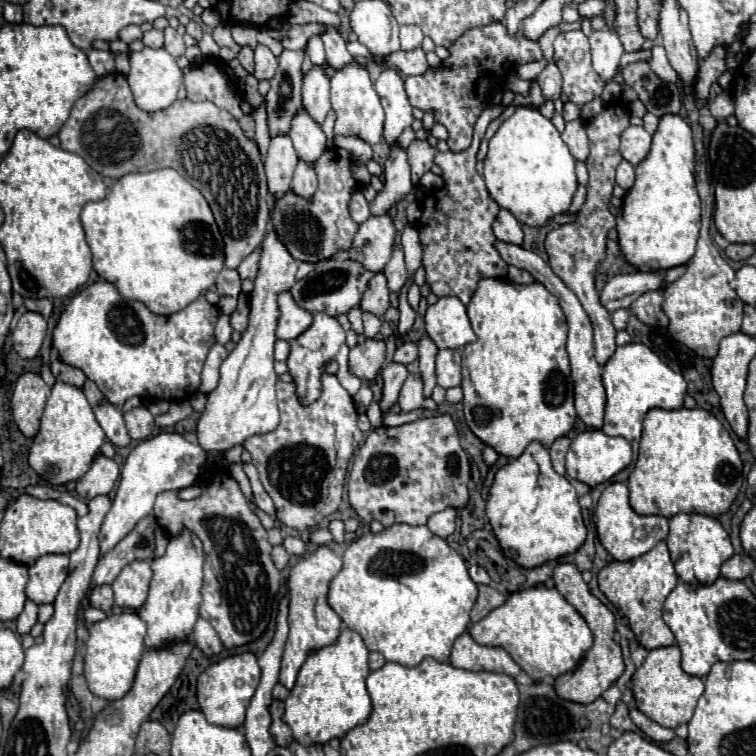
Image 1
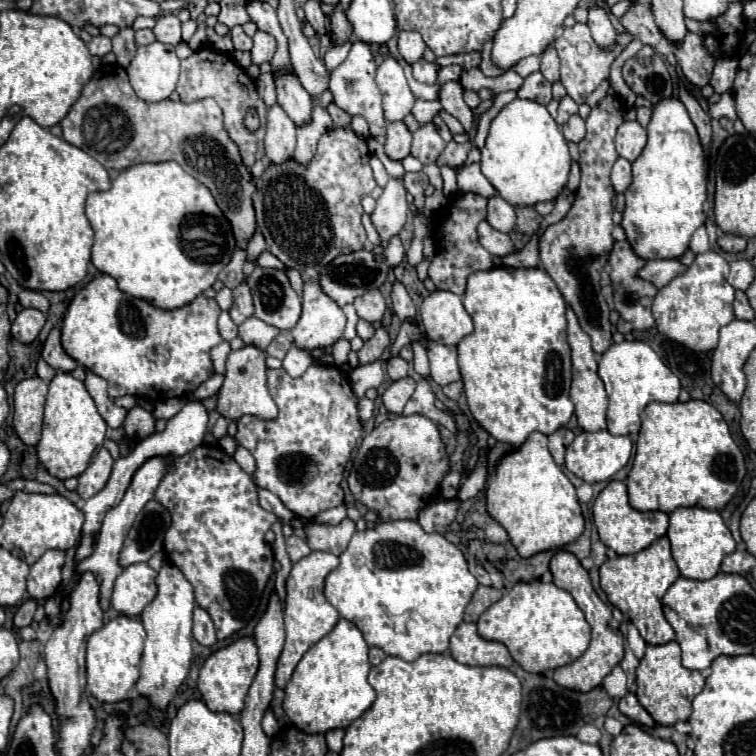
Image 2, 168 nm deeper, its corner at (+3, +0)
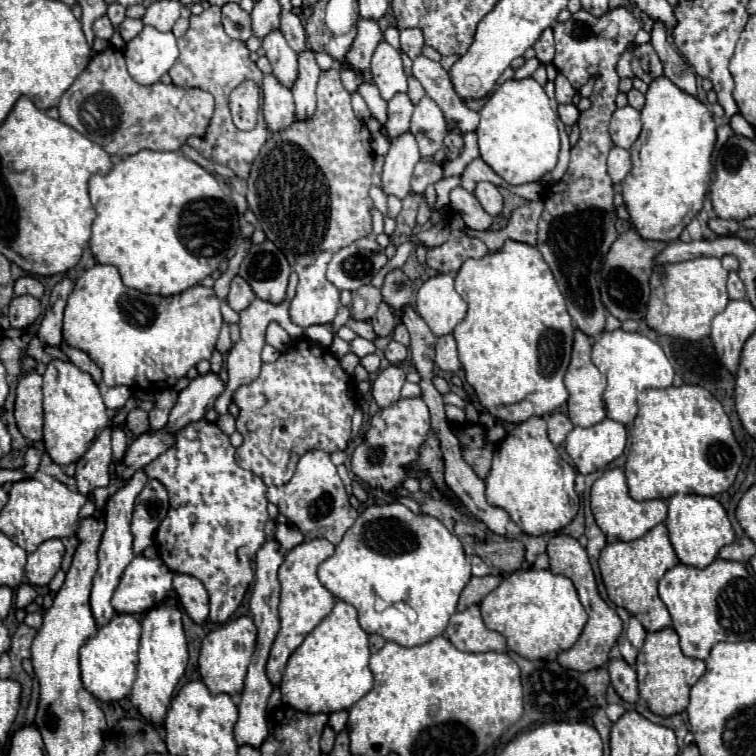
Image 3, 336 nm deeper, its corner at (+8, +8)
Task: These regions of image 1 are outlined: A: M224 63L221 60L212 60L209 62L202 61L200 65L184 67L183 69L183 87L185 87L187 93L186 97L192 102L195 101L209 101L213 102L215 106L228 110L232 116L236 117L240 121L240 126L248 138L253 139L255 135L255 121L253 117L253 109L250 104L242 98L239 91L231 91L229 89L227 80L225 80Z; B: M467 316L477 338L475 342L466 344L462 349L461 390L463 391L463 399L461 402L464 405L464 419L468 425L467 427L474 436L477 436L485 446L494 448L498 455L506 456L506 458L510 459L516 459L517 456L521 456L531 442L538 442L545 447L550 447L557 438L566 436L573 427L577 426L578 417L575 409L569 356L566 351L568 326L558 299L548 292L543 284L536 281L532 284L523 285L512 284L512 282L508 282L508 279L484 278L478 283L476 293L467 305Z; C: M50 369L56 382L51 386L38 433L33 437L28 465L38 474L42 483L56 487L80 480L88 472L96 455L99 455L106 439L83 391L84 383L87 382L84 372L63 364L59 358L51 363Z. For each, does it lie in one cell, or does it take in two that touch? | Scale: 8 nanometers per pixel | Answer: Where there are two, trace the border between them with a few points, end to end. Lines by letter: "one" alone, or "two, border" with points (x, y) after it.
A: one
B: one
C: two, border (56, 381), (64, 381), (82, 389)

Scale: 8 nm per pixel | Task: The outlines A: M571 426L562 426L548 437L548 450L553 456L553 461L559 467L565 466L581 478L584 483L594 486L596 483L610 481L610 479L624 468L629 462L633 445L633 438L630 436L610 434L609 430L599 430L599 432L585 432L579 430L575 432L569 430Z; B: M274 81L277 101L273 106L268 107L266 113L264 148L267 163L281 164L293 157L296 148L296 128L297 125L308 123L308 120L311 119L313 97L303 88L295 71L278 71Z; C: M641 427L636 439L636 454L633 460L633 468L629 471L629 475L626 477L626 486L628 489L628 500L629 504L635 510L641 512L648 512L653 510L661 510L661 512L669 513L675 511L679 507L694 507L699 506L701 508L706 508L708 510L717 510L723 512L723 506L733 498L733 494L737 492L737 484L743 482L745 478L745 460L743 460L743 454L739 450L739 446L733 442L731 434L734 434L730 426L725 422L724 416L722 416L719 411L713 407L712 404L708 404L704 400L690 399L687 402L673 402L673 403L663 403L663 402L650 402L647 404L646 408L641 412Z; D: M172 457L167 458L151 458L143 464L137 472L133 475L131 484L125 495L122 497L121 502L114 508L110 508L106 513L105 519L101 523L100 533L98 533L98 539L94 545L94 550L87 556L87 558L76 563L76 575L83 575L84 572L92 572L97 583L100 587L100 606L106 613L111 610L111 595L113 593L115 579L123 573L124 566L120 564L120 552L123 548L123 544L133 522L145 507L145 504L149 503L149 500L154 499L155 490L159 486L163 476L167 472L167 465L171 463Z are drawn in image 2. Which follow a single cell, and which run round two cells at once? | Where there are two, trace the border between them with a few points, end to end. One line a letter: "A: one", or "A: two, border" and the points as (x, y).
A: two, border (576, 432), (563, 456), (564, 465)
B: two, border (276, 103), (287, 114), (296, 125)
C: one
D: one

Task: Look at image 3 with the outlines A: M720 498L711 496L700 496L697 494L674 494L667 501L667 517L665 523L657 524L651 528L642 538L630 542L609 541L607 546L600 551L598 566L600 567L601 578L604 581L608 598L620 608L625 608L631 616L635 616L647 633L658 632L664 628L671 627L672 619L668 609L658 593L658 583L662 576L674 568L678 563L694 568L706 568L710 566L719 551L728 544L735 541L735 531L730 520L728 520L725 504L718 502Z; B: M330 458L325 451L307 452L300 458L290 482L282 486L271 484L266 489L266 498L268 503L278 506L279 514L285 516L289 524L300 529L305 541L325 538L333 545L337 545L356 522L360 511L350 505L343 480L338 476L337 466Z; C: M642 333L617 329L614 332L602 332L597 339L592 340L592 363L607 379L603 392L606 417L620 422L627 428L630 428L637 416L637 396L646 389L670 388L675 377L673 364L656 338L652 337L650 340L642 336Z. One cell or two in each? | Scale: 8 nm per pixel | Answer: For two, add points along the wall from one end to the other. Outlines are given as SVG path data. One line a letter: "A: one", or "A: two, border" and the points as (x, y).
A: two, border (665, 523), (671, 547), (680, 562)
B: one
C: one

